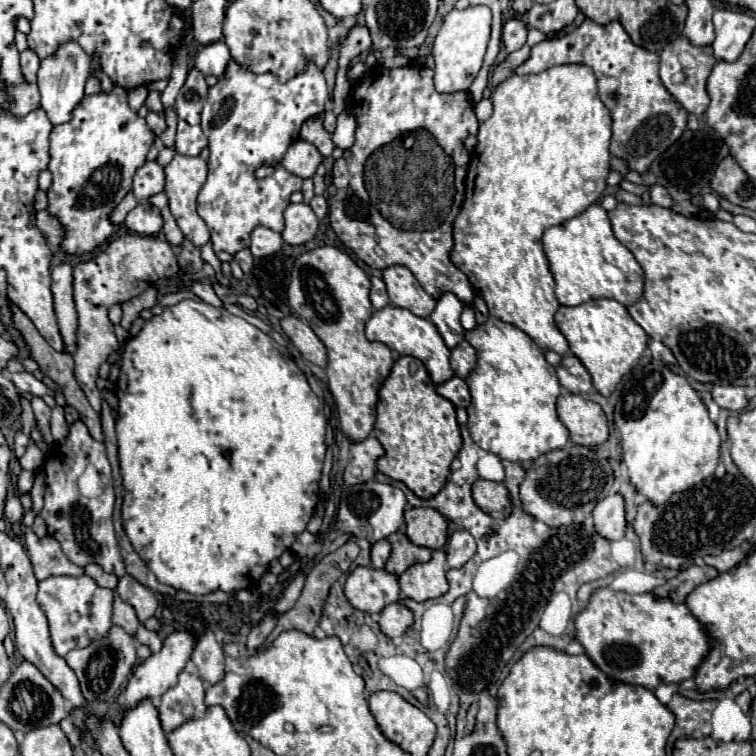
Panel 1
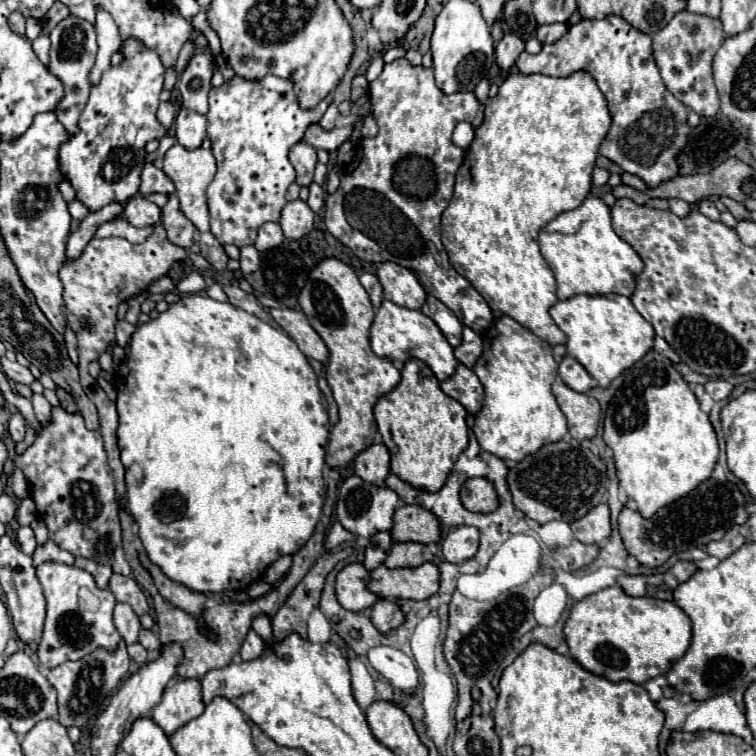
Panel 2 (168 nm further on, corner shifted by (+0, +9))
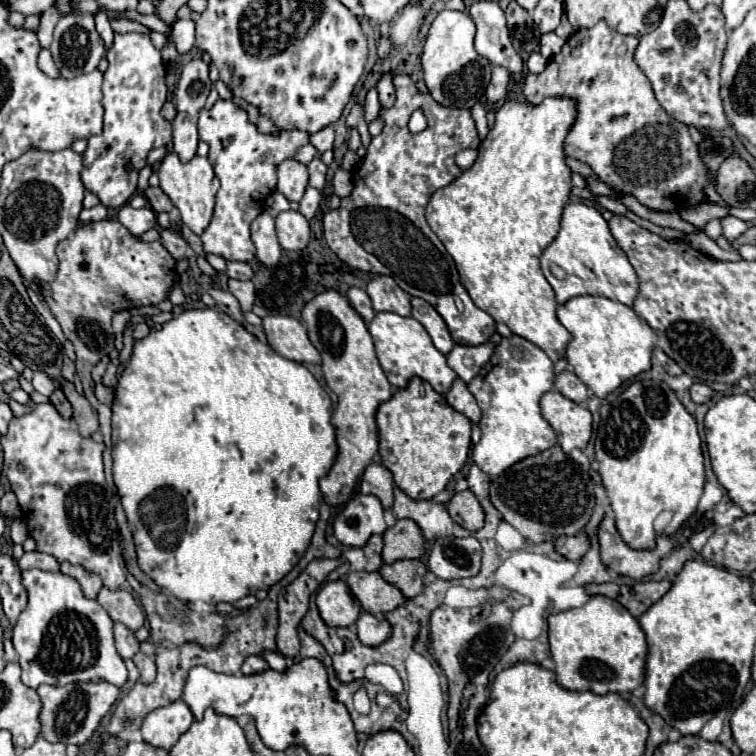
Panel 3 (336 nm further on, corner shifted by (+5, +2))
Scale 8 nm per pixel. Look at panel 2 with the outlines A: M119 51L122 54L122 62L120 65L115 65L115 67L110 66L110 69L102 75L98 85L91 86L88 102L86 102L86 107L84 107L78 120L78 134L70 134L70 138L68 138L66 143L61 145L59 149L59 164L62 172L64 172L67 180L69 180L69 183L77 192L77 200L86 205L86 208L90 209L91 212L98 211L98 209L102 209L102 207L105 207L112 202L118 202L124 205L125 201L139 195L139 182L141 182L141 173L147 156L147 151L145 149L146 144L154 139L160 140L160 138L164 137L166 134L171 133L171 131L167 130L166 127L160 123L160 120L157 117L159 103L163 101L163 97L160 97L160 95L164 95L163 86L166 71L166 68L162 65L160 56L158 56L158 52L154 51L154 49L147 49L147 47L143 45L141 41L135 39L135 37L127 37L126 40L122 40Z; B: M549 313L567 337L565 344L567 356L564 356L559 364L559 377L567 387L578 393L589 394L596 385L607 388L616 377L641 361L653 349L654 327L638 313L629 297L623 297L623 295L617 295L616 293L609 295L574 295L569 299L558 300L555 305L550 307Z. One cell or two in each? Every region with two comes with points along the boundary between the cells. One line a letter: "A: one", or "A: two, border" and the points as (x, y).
A: one
B: two, border (567, 356), (571, 356), (592, 377), (596, 384)

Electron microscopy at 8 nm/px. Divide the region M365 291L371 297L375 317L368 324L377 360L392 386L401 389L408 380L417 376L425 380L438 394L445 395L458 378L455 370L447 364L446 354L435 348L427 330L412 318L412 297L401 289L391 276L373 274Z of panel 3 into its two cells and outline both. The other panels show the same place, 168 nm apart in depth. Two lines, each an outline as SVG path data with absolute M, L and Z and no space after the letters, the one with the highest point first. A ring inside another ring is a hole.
M373 274L365 291L371 297L375 313L393 312L399 316L412 316L412 297L391 276Z
M377 312L368 324L377 360L392 386L401 389L408 380L417 376L425 380L438 394L445 395L458 378L455 370L447 364L446 354L435 348L427 330L412 316L404 317L393 312Z

